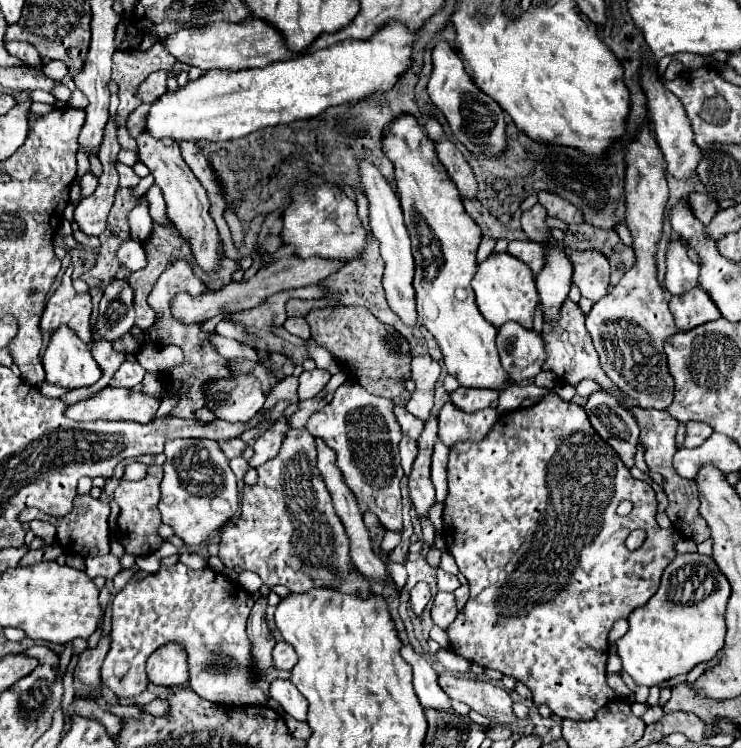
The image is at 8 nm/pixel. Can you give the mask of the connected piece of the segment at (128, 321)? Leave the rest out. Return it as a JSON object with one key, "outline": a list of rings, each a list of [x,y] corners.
{"outline":[[[112,281],[104,289],[104,297],[98,305],[96,331],[92,337],[106,341],[118,341],[134,325],[134,305],[132,305],[132,287],[126,281]]]}

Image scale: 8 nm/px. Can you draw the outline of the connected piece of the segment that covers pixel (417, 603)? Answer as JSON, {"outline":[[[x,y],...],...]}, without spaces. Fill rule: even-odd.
{"outline":[[[418,583],[412,591],[410,591],[410,609],[420,617],[424,607],[430,601],[430,587],[426,583]]]}

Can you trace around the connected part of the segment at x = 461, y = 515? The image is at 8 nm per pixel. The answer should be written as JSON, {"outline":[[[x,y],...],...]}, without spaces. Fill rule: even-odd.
{"outline":[[[548,395],[548,397],[542,397],[532,407],[504,413],[500,421],[494,425],[494,429],[490,431],[490,437],[486,437],[482,443],[470,443],[470,441],[456,443],[450,449],[450,459],[448,459],[448,497],[444,501],[442,519],[444,519],[444,539],[446,539],[448,553],[452,553],[452,557],[458,563],[460,573],[466,577],[470,585],[470,599],[464,611],[458,613],[454,623],[446,629],[452,649],[472,663],[496,669],[504,675],[514,677],[516,681],[522,681],[532,691],[534,705],[538,707],[548,705],[550,711],[562,719],[576,719],[576,721],[594,719],[596,711],[606,707],[606,703],[614,699],[614,691],[606,683],[608,633],[612,625],[618,619],[628,617],[636,607],[644,605],[658,591],[664,567],[676,557],[674,543],[678,539],[678,533],[674,529],[658,527],[654,519],[656,505],[658,503],[656,503],[654,489],[646,481],[634,479],[630,475],[626,465],[620,461],[618,453],[594,431],[584,407],[572,401],[562,401],[558,395]],[[622,499],[628,499],[634,505],[626,517],[616,515],[616,507]],[[634,529],[644,529],[648,533],[648,539],[638,551],[628,551],[624,541]],[[490,571],[498,571],[496,583],[490,583]]]}

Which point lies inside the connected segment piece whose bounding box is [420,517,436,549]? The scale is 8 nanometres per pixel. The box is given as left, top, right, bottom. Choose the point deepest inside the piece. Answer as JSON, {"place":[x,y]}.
{"place":[428,531]}

